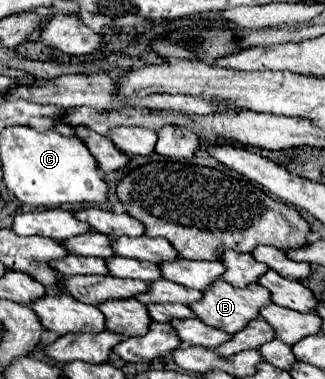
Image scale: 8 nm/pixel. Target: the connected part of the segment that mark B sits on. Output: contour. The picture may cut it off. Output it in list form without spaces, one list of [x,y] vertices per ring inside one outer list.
[[[216,280],[212,284],[212,288],[204,290],[202,300],[198,300],[194,304],[188,304],[188,306],[196,314],[196,318],[200,318],[202,322],[232,334],[232,332],[240,332],[240,328],[244,328],[244,324],[248,324],[248,320],[258,318],[258,310],[264,304],[270,304],[270,292],[264,286],[250,284],[246,288],[236,288],[236,286],[230,286],[224,280]]]

